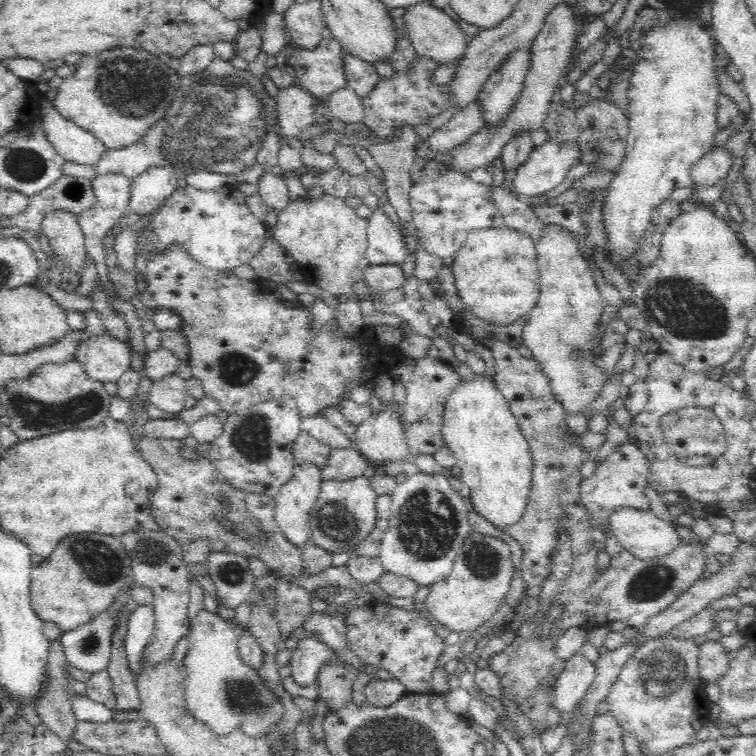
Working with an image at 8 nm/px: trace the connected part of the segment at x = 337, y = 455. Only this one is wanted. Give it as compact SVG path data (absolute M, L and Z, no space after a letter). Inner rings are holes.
M356 446L330 448L324 462L322 476L324 480L350 480L363 474L373 464Z

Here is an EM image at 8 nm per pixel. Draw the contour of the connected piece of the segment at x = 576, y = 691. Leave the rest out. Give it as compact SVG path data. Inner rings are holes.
M582 653L573 654L566 660L565 669L555 682L556 706L569 712L583 698L595 677L595 663L588 661Z

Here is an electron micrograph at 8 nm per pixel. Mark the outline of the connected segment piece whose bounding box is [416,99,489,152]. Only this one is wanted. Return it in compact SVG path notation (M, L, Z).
M479 99L472 100L470 104L458 108L458 112L452 118L434 133L429 136L425 144L418 145L419 139L416 141L416 146L426 149L431 146L435 152L437 151L451 151L455 146L464 144L468 138L473 134L480 132L484 127L488 126L487 118L485 115L485 106Z

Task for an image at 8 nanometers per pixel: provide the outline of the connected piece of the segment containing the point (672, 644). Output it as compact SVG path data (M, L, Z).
M656 639L636 650L636 654L628 659L616 682L612 685L610 694L606 697L609 704L608 714L612 716L624 733L636 738L641 750L647 754L664 754L665 751L694 745L696 732L709 721L709 704L706 698L705 680L697 672L696 658L699 646L692 639Z

